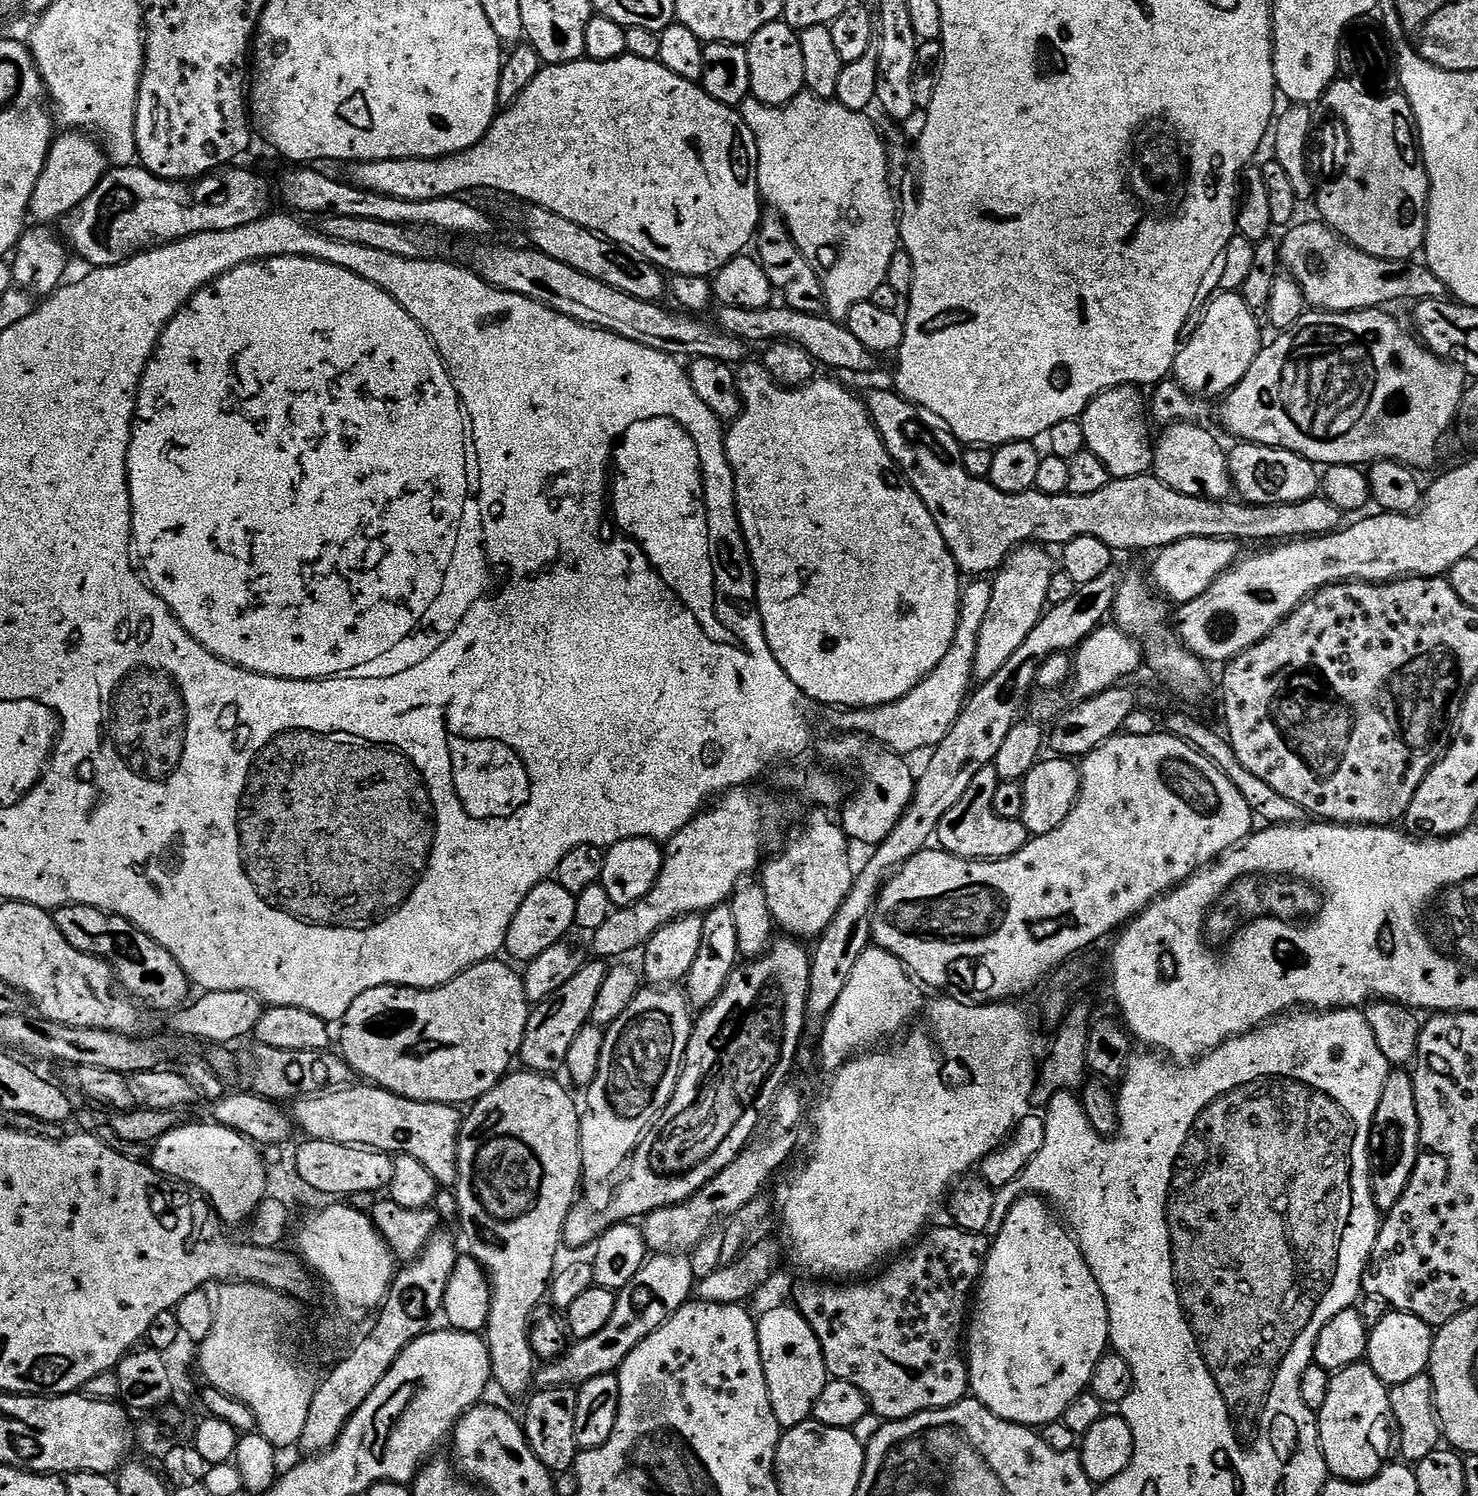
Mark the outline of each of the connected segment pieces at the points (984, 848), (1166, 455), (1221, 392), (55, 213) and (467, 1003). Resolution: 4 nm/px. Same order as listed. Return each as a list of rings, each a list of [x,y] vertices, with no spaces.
[[[989,766],[980,771],[966,786],[966,794],[958,798],[958,802],[943,816],[936,827],[935,843],[943,851],[952,856],[960,856],[963,860],[1001,860],[1007,856],[1018,854],[1022,846],[1026,846],[1030,834],[1026,826],[1019,820],[1003,820],[992,810],[992,799],[998,781],[995,767]]]
[[[1196,422],[1169,424],[1160,437],[1155,437],[1152,449],[1151,475],[1170,490],[1187,496],[1201,496],[1206,500],[1226,500],[1233,495],[1232,476],[1228,473],[1226,448],[1223,448]]]
[[[1239,291],[1216,294],[1209,302],[1196,333],[1189,340],[1187,337],[1177,351],[1176,365],[1171,370],[1175,383],[1193,398],[1220,398],[1231,392],[1234,386],[1238,386],[1238,382],[1242,382],[1246,370],[1250,370],[1262,347],[1260,328],[1256,324],[1259,324],[1258,317],[1250,314]]]
[[[68,130],[63,134],[65,136],[57,135],[55,139],[53,139],[52,147],[48,150],[48,156],[44,159],[44,166],[36,174],[30,193],[30,199],[26,204],[30,216],[33,216],[33,218],[36,219],[33,221],[40,226],[59,221],[60,217],[65,216],[71,208],[79,206],[79,204],[81,204],[81,202],[96,189],[98,182],[104,177],[106,171],[105,154],[102,151],[101,145],[97,143],[91,135],[85,134],[80,130]]]
[[[500,958],[483,960],[474,966],[467,968],[462,974],[458,974],[450,982],[446,982],[437,988],[402,988],[398,984],[387,984],[378,986],[374,990],[366,990],[350,1002],[350,1006],[344,1012],[344,1019],[339,1021],[340,1028],[340,1048],[339,1055],[343,1056],[344,1061],[355,1070],[357,1077],[364,1076],[369,1085],[377,1088],[384,1088],[395,1096],[401,1096],[407,1100],[417,1100],[427,1104],[451,1104],[453,1106],[471,1105],[477,1100],[481,1100],[498,1081],[504,1079],[509,1071],[508,1063],[514,1060],[514,1053],[519,1049],[522,1038],[524,1037],[524,1027],[528,1021],[530,1011],[529,1001],[522,995],[522,980],[512,968],[507,968],[500,961]]]

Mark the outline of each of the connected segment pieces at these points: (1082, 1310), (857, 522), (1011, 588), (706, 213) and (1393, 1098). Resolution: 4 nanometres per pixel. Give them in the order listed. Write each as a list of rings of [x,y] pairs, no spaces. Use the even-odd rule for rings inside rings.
[[[1024,1194],[1009,1208],[1006,1218],[1000,1228],[995,1229],[991,1237],[988,1254],[984,1258],[984,1266],[978,1279],[978,1287],[974,1292],[974,1303],[970,1308],[970,1319],[966,1324],[966,1365],[968,1368],[968,1383],[970,1392],[981,1404],[998,1418],[1002,1418],[1011,1424],[1023,1424],[1026,1428],[1039,1429],[1045,1424],[1055,1424],[1063,1417],[1065,1410],[1078,1398],[1092,1383],[1094,1366],[1109,1351],[1108,1338],[1108,1307],[1106,1298],[1086,1262],[1086,1258],[1080,1253],[1076,1241],[1072,1239],[1069,1229],[1063,1223],[1055,1224],[1052,1216],[1047,1212],[1045,1201],[1039,1196]]]
[[[745,362],[735,369],[742,407],[739,416],[727,425],[724,432],[724,454],[734,477],[736,519],[739,521],[740,533],[744,536],[744,546],[748,549],[748,558],[752,565],[756,582],[754,603],[760,625],[764,628],[764,638],[778,666],[786,670],[790,682],[794,682],[794,686],[798,686],[798,690],[802,690],[817,705],[833,704],[833,709],[851,710],[892,704],[922,683],[950,650],[958,625],[962,573],[957,568],[930,510],[926,510],[922,498],[918,498],[912,485],[905,482],[894,467],[892,455],[886,450],[875,424],[872,423],[865,401],[861,397],[859,400],[850,389],[843,388],[836,380],[814,378],[809,384],[802,384],[799,388],[782,388],[772,381],[763,363],[752,363]]]
[[[1037,545],[1016,548],[995,573],[990,605],[976,637],[975,660],[972,663],[973,679],[984,683],[994,676],[1022,646],[1030,630],[1040,621],[1047,605],[1050,578],[1054,571],[1051,558]]]
[[[625,54],[610,62],[581,58],[569,64],[549,64],[541,67],[539,74],[522,90],[517,100],[507,105],[497,115],[488,132],[472,148],[449,156],[425,160],[422,158],[361,160],[347,165],[346,176],[351,183],[357,184],[360,188],[410,202],[426,202],[447,196],[463,197],[465,194],[472,194],[468,192],[478,191],[479,188],[485,188],[488,192],[501,192],[504,196],[513,196],[516,202],[533,204],[550,210],[562,218],[570,218],[570,222],[578,222],[578,226],[597,232],[607,240],[613,240],[615,244],[621,244],[623,248],[655,264],[665,273],[711,278],[718,270],[722,270],[722,266],[729,264],[735,256],[741,255],[751,245],[752,237],[756,235],[756,228],[760,225],[762,197],[754,179],[754,160],[750,155],[749,145],[747,148],[744,140],[746,141],[746,136],[742,131],[739,115],[729,105],[706,95],[699,83],[678,78],[678,74],[670,74],[670,70],[666,70],[666,66],[662,66],[657,59],[634,58]]]
[[[1408,1070],[1389,1071],[1378,1110],[1372,1119],[1372,1137],[1368,1143],[1368,1158],[1372,1165],[1372,1201],[1381,1213],[1386,1214],[1402,1198],[1414,1174],[1420,1153],[1420,1123],[1412,1085],[1413,1073]]]

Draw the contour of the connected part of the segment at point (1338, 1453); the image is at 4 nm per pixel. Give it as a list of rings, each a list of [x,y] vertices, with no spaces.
[[[1366,1362],[1346,1366],[1341,1372],[1335,1373],[1328,1381],[1326,1402],[1318,1413],[1320,1425],[1320,1449],[1329,1473],[1337,1480],[1373,1480],[1384,1465],[1394,1456],[1394,1421],[1388,1398],[1390,1388],[1374,1374],[1374,1370]]]

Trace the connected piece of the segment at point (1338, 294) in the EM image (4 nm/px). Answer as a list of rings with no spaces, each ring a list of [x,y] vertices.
[[[1300,224],[1289,227],[1279,241],[1280,264],[1304,296],[1305,305],[1322,312],[1360,312],[1363,308],[1383,309],[1399,300],[1443,300],[1443,282],[1429,270],[1427,263],[1411,260],[1374,258],[1358,251],[1337,236],[1327,224]]]

